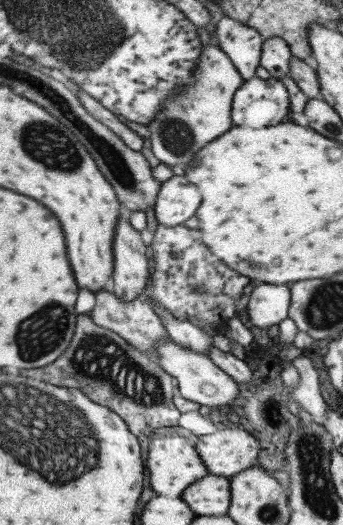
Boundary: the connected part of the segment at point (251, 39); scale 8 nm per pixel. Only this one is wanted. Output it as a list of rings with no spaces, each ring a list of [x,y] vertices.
[[[224,16],[214,26],[218,47],[244,80],[255,75],[263,39],[251,27]]]

